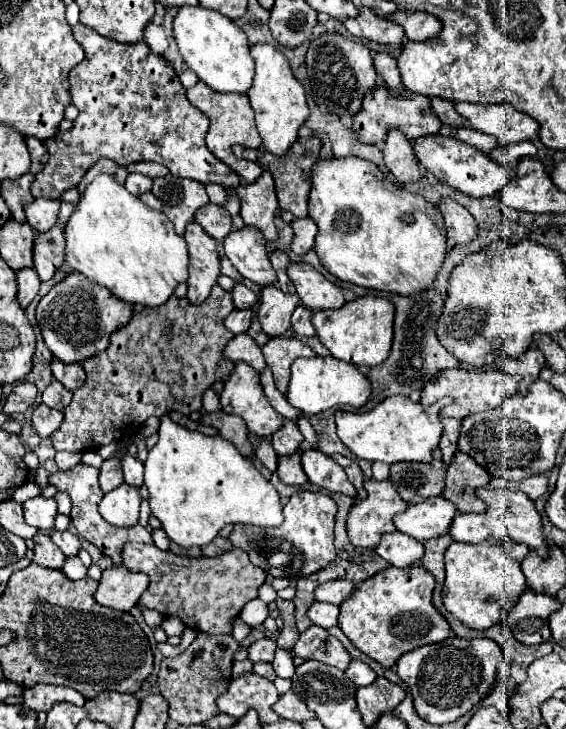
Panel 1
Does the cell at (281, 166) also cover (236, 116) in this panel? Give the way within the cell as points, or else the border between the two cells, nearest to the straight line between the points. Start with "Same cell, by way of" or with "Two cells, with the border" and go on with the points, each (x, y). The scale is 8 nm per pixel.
Two cells, with the border (261, 146), (260, 148), (252, 149), (235, 144), (232, 147), (232, 151), (236, 157), (260, 164), (263, 170)

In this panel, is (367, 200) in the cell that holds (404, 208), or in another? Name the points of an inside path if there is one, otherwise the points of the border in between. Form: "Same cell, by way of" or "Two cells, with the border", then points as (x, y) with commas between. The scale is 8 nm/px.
Same cell, by way of (403, 207)

